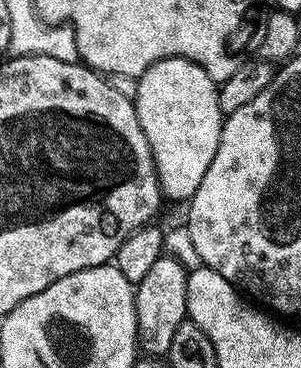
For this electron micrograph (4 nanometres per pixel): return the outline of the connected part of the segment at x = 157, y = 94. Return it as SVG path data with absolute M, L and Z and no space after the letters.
M163 59L138 76L134 102L142 133L146 133L154 157L163 198L191 200L198 185L202 185L202 177L206 177L206 169L210 169L210 161L214 161L214 153L218 153L218 141L224 128L225 116L220 114L220 92L216 80L208 76L206 69L188 59Z

